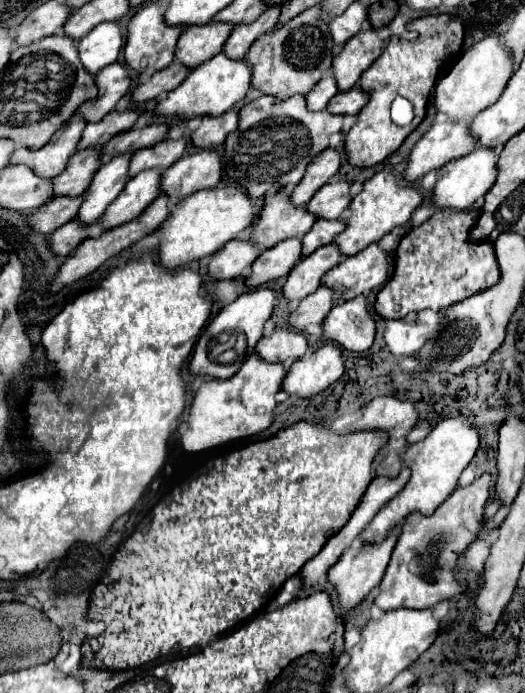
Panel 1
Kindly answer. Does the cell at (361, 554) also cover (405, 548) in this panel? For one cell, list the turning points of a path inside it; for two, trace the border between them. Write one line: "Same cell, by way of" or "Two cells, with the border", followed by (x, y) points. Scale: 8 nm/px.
Two cells, with the border (373, 593), (380, 586), (384, 573), (388, 568), (388, 563), (390, 562), (392, 551), (396, 546), (396, 541), (398, 540), (398, 535), (401, 526)

